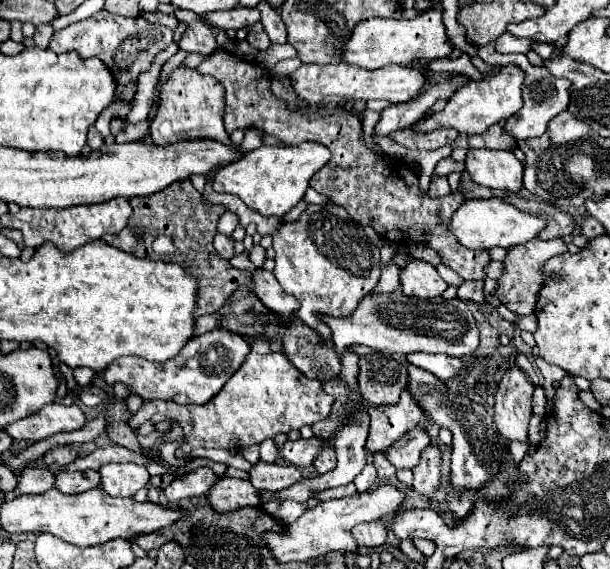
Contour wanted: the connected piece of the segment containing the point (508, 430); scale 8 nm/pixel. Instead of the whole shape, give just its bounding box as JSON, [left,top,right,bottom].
[494,366,534,440]

